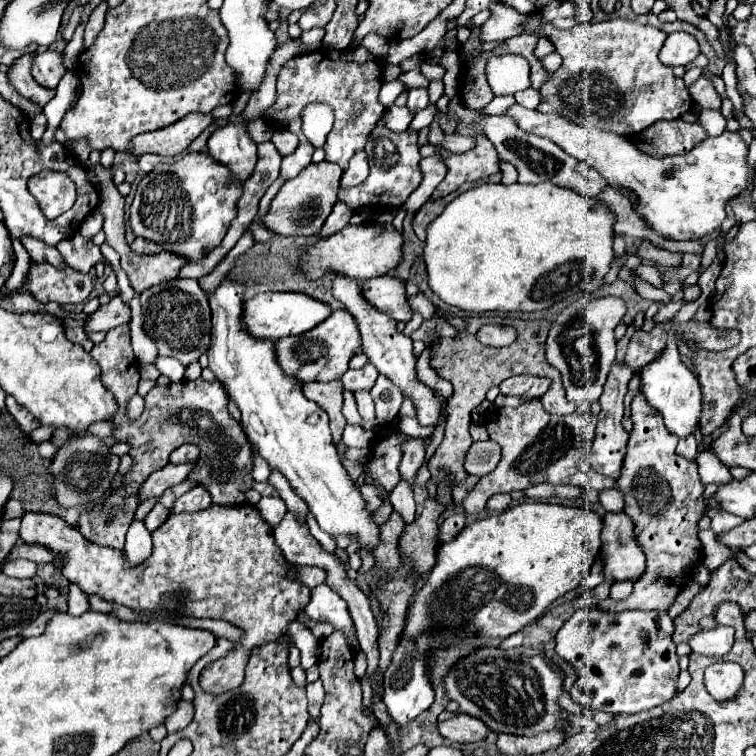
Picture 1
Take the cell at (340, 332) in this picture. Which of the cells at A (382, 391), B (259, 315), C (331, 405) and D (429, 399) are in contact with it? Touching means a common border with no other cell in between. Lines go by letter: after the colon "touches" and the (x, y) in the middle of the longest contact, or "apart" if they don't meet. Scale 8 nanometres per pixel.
A: apart
B: touches (307, 330)
C: touches (321, 381)
D: touches (357, 326)

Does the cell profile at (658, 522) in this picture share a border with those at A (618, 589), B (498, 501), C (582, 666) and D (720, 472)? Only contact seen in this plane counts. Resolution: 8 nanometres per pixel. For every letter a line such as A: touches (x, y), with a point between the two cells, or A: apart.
A: touches (622, 599)
B: apart
C: touches (632, 609)
D: touches (698, 472)

